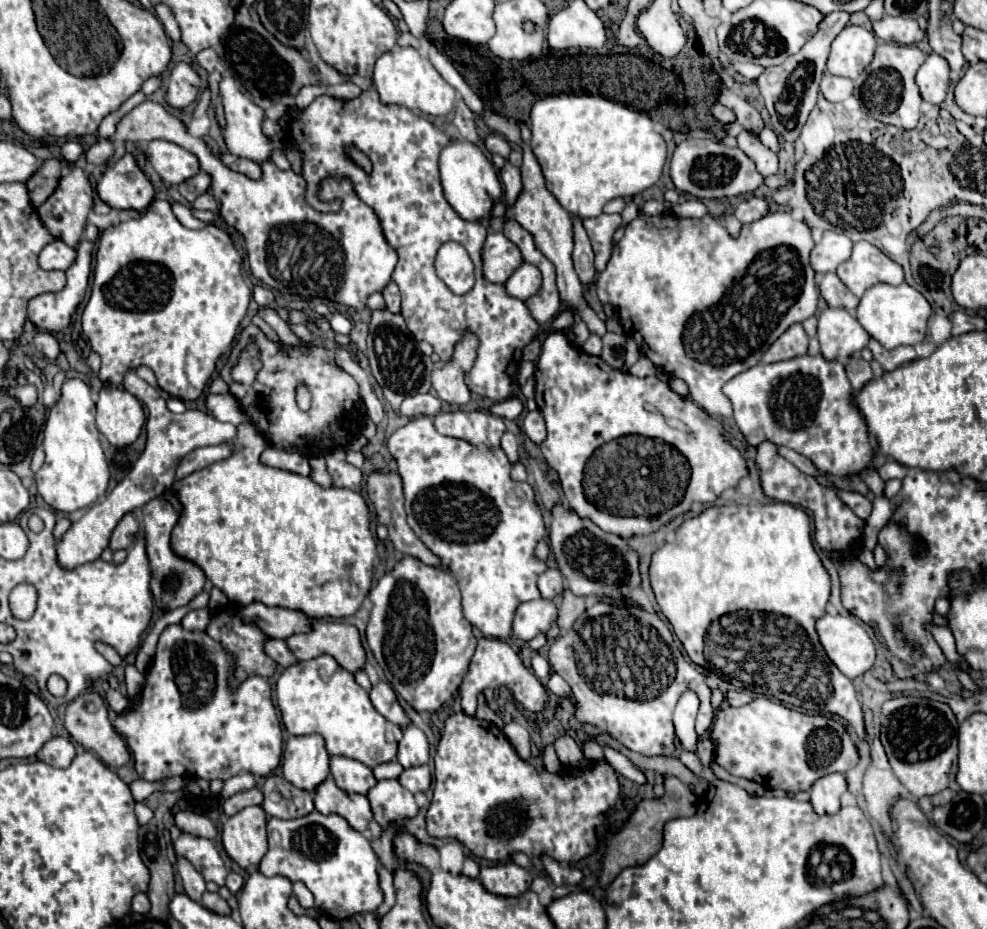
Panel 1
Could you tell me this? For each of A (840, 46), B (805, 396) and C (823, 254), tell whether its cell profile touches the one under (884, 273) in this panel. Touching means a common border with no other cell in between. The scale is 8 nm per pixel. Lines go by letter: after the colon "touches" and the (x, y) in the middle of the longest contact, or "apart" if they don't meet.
A: apart
B: apart
C: touches (841, 263)

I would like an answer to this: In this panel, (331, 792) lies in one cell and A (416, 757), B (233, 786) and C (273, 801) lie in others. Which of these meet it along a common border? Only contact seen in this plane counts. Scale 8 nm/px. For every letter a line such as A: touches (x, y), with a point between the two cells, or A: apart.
A: apart
B: apart
C: touches (313, 801)

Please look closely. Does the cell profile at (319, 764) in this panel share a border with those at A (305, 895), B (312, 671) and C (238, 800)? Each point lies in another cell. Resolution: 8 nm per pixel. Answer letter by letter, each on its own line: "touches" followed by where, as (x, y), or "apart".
A: apart
B: touches (317, 734)
C: apart

